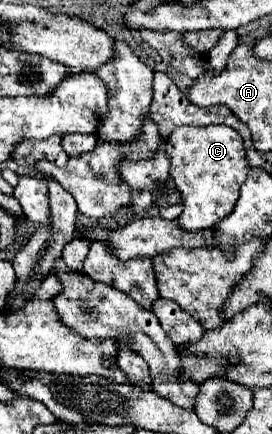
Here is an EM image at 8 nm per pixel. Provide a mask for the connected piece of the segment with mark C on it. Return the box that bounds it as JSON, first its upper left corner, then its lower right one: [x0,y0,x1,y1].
[166,124,250,230]

